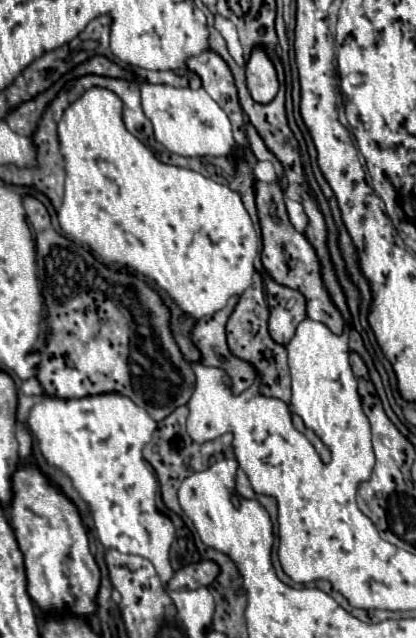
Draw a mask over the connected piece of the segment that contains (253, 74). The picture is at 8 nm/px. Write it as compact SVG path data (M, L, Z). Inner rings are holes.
M255 49L245 71L247 71L247 87L251 97L263 105L273 101L279 89L279 81L267 53L261 49Z

